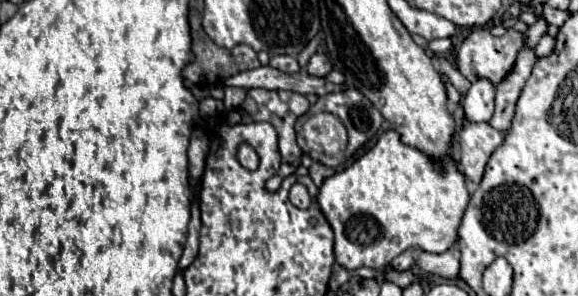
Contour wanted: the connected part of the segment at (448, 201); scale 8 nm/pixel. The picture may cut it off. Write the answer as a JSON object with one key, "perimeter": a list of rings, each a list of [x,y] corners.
{"perimeter":[[[389,129],[379,137],[375,147],[359,157],[351,167],[325,179],[325,183],[321,185],[321,193],[317,195],[317,203],[335,231],[335,261],[343,269],[355,271],[359,267],[381,269],[389,265],[393,257],[411,247],[427,253],[447,251],[459,239],[457,229],[469,197],[471,195],[467,191],[465,175],[459,171],[457,163],[449,155],[435,161],[419,149],[401,143],[399,133]]]}

